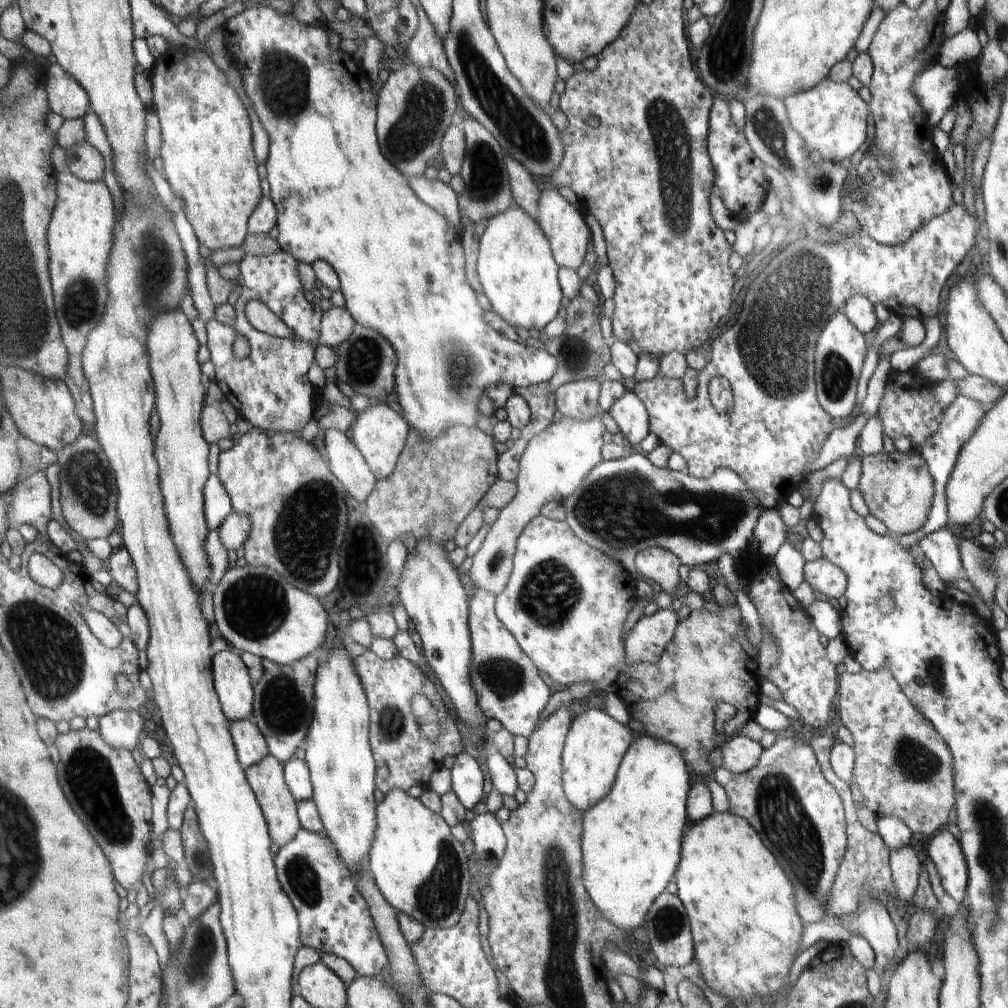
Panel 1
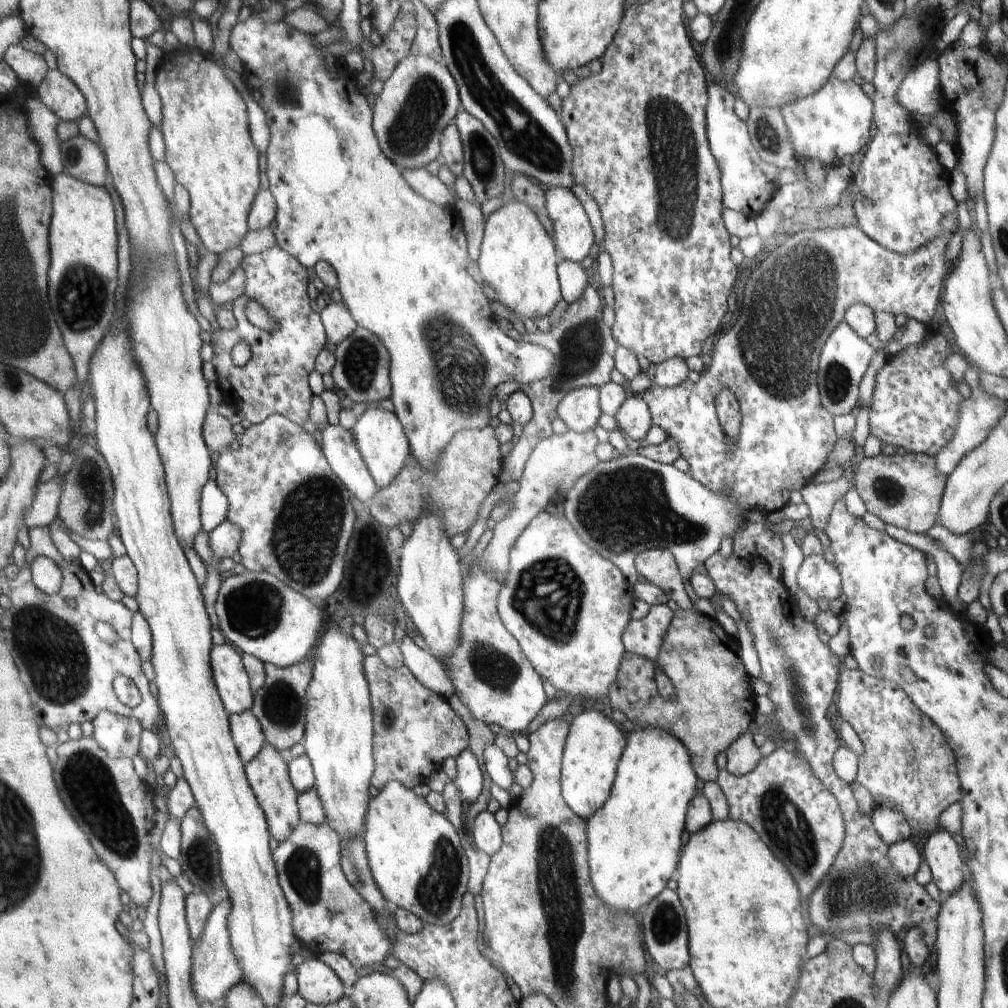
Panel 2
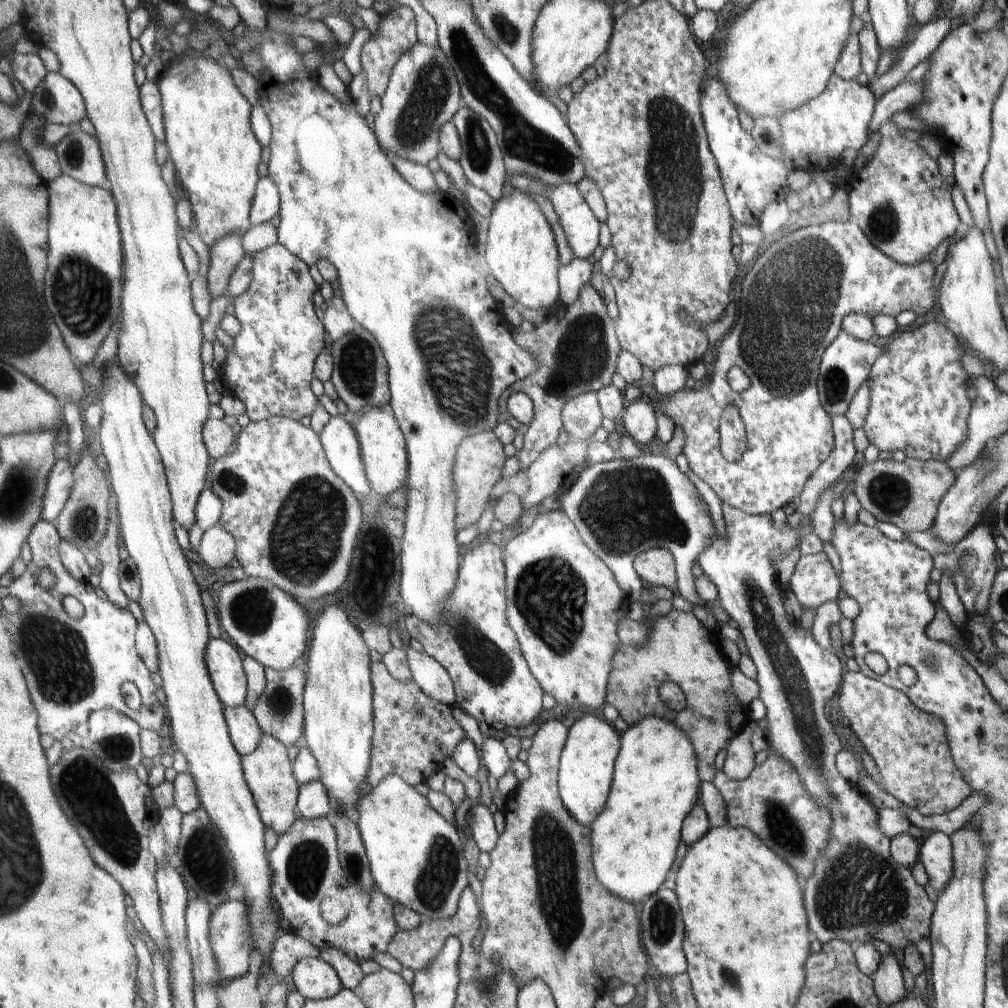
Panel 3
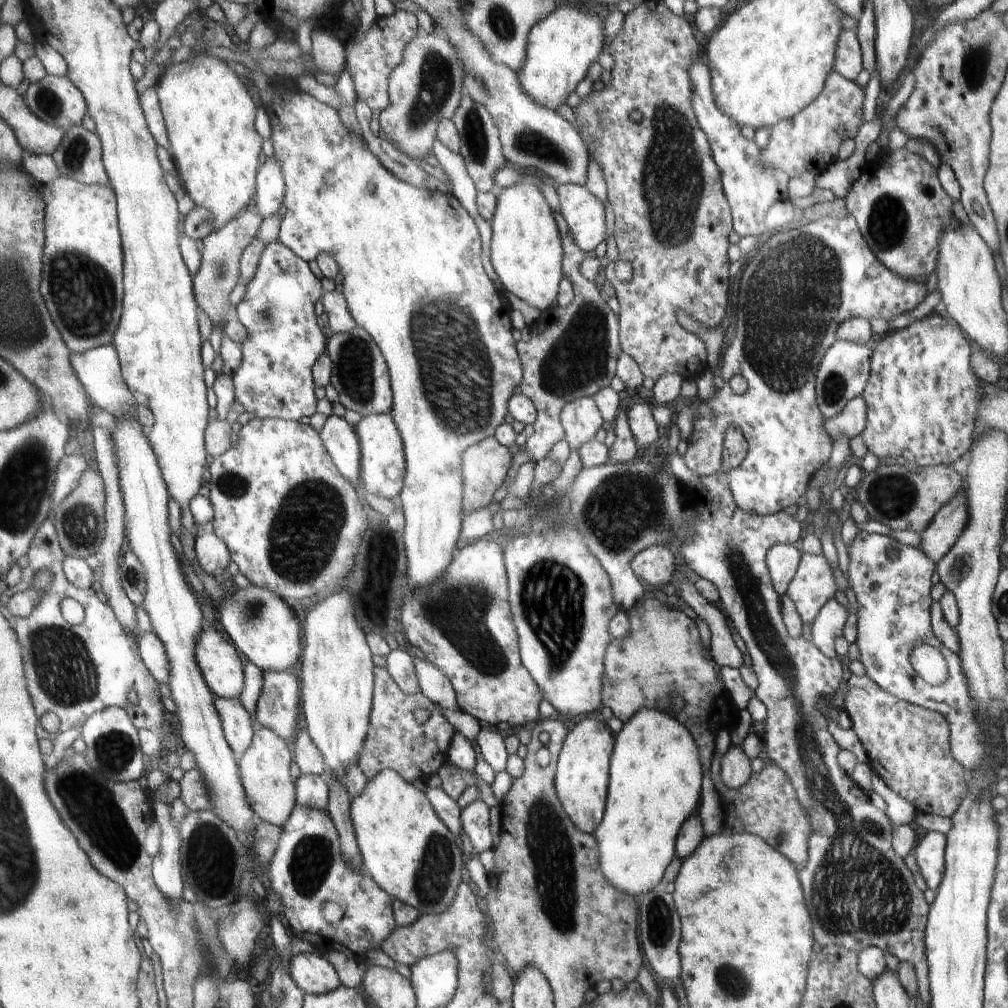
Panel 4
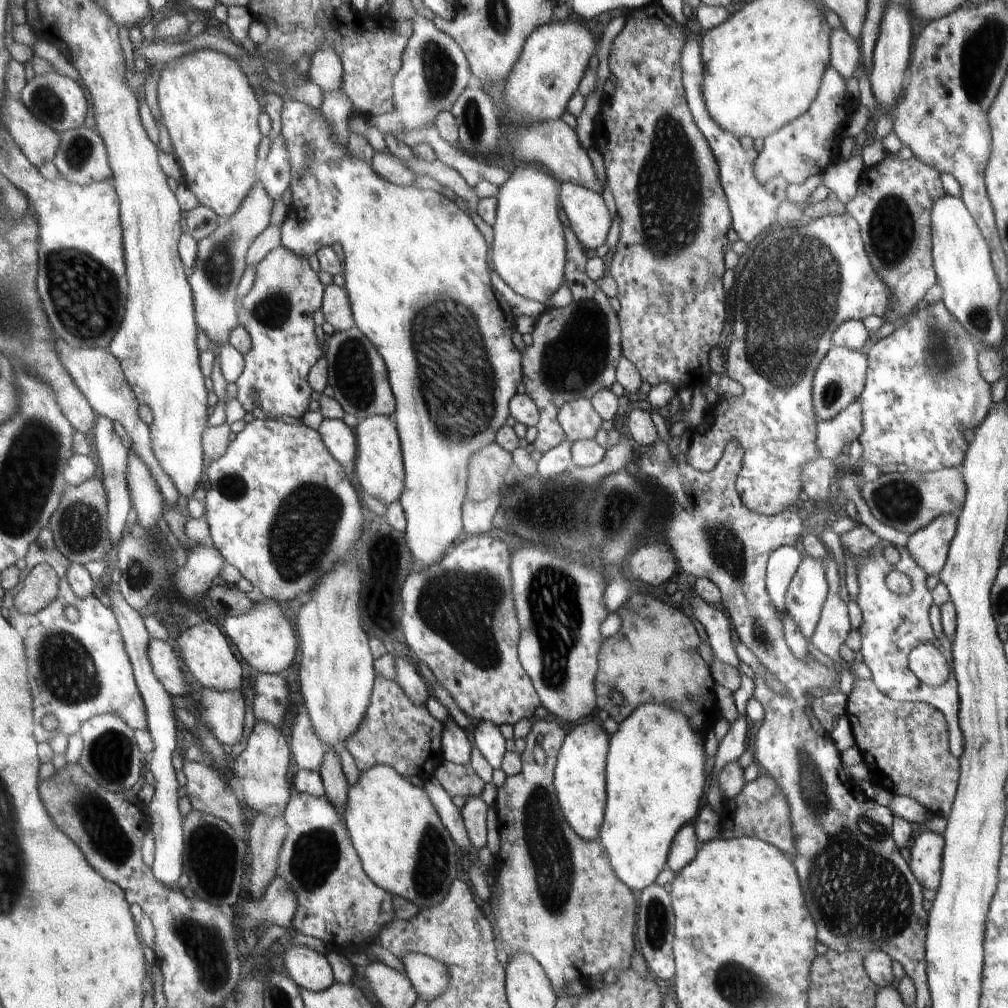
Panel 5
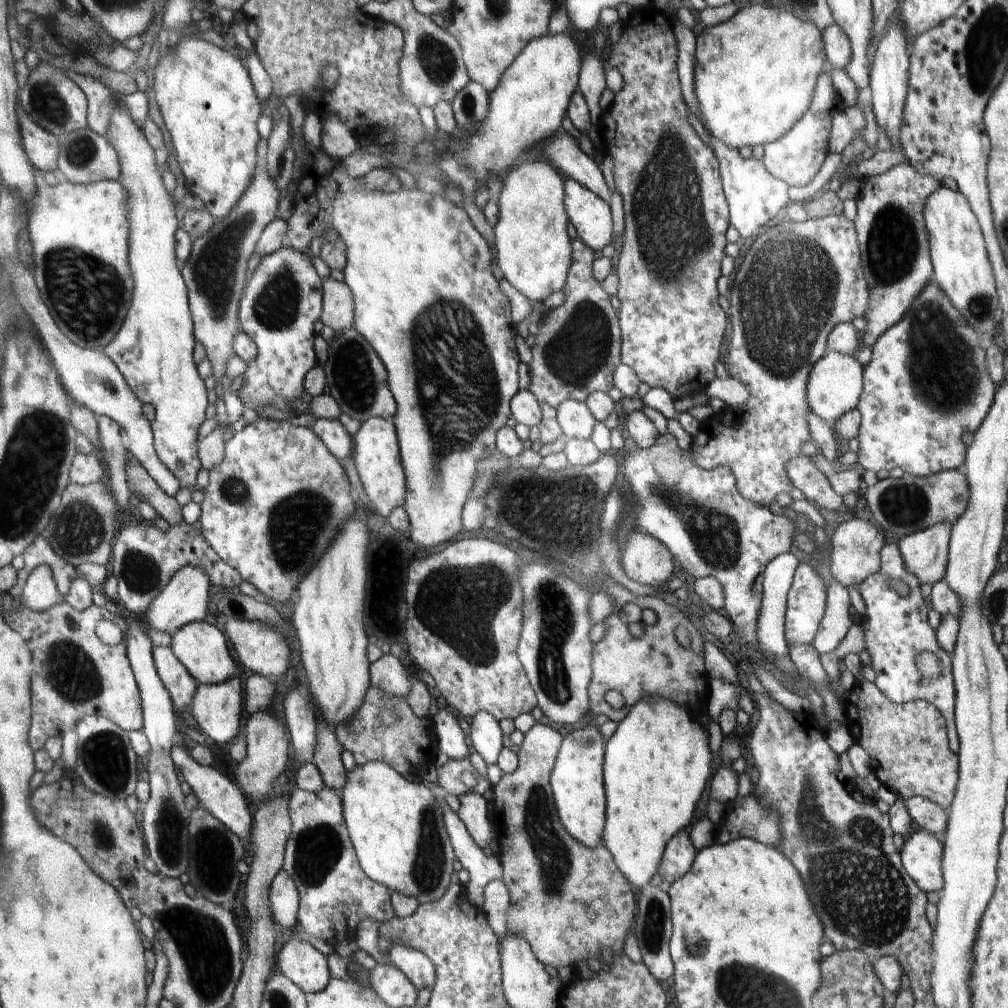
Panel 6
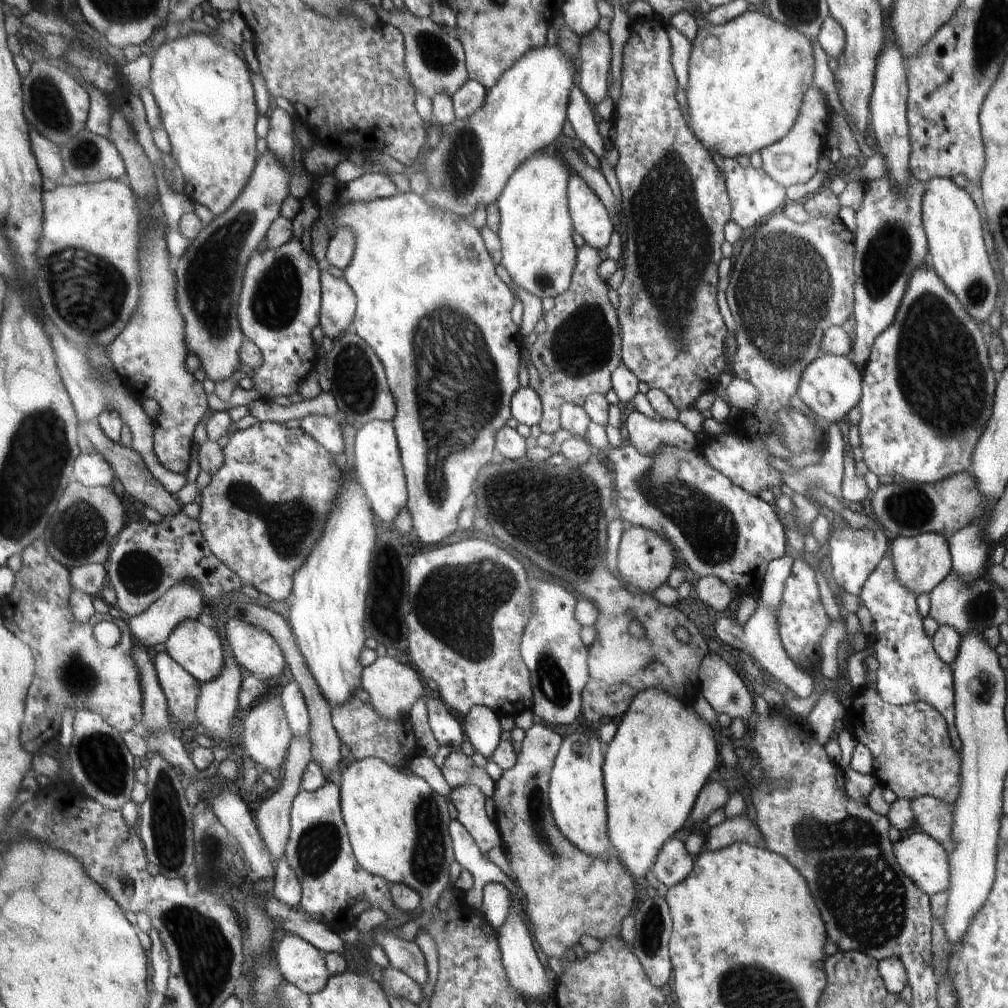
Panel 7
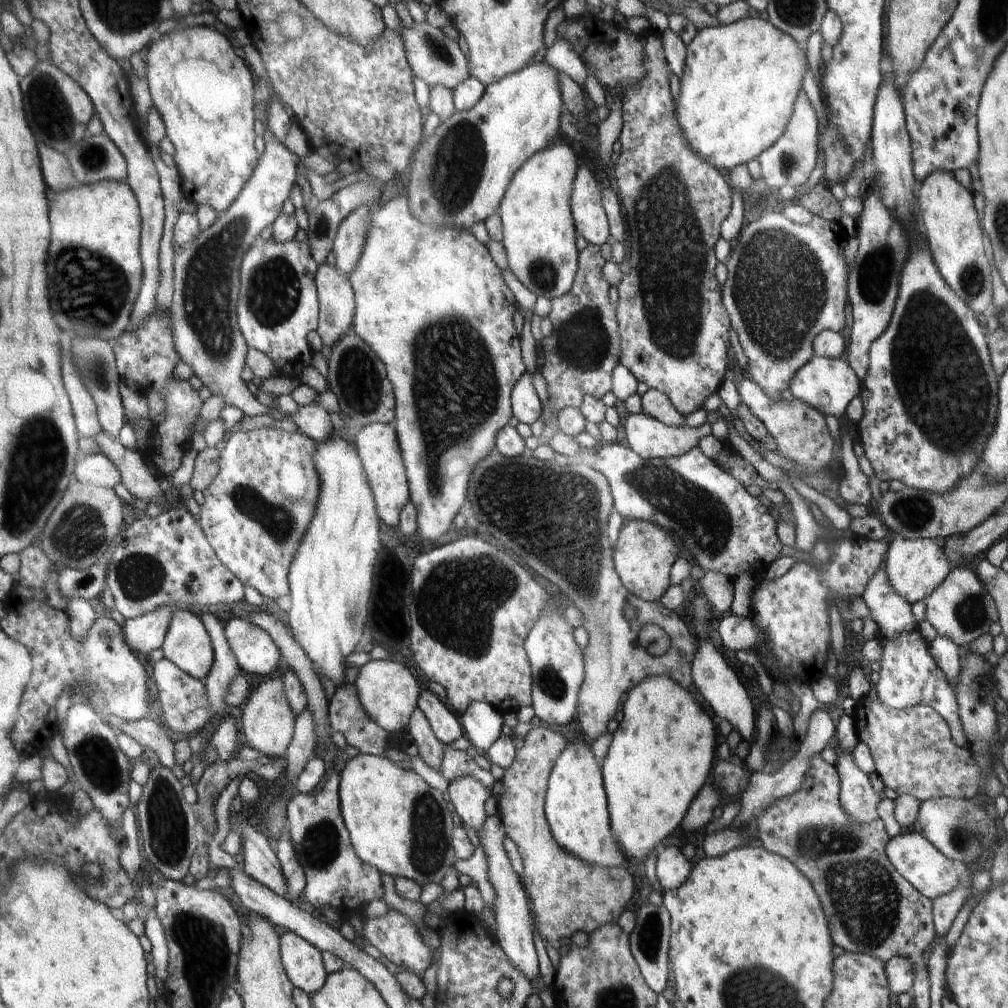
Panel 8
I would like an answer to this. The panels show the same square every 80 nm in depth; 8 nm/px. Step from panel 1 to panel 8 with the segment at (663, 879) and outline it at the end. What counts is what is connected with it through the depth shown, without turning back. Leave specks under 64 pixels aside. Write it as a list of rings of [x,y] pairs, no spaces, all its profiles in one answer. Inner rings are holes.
[[[652,675],[640,686],[628,691],[619,716],[619,727],[612,733],[612,742],[603,761],[604,784],[607,787],[612,828],[617,841],[634,864],[645,860],[646,854],[664,838],[668,838],[690,810],[704,787],[712,768],[716,736],[710,716],[696,704],[692,694],[664,675]]]

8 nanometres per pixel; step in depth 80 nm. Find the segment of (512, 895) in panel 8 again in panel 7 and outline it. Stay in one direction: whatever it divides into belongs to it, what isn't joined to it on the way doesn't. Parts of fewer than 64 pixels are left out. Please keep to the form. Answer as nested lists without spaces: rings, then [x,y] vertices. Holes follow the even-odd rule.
[[[510,908],[506,922],[500,926],[499,948],[502,950],[503,966],[507,970],[508,984],[512,986],[512,990],[516,990],[524,1000],[545,1004],[546,1000],[540,1000],[540,998],[544,998],[546,992],[550,992],[550,982],[544,974],[542,962],[536,956],[534,944],[530,940],[530,932],[526,928],[526,918],[516,908]]]

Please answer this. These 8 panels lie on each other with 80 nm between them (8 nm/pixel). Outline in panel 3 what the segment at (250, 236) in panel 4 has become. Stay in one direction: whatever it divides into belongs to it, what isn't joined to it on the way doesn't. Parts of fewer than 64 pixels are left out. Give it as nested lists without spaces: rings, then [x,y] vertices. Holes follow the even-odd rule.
[[[232,234],[226,239],[219,240],[214,248],[209,248],[210,266],[206,274],[208,282],[208,294],[210,298],[216,299],[224,296],[230,287],[230,274],[242,262],[244,256],[243,236]]]

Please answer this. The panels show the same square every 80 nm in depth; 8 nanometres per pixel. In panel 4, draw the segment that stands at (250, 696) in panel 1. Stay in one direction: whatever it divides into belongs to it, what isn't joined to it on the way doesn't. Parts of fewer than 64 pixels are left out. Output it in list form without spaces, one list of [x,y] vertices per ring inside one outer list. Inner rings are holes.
[[[214,627],[200,632],[200,638],[196,640],[196,664],[200,666],[200,672],[215,697],[240,698],[244,690],[242,660],[235,646],[232,646]]]

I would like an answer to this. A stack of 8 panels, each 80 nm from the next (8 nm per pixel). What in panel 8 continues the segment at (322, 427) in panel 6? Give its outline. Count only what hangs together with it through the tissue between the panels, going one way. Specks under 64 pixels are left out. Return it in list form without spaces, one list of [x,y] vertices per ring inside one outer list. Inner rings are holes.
[[[310,404],[308,406],[300,407],[297,414],[291,417],[292,421],[298,426],[298,431],[305,436],[310,437],[317,444],[327,442],[334,434],[333,424],[331,422],[328,412],[319,404]]]

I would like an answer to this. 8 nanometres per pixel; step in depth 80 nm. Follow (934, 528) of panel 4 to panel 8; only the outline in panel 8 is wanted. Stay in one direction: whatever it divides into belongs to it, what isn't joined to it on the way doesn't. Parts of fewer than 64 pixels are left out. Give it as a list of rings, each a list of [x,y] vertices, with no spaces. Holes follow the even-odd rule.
[[[895,536],[890,541],[888,551],[885,553],[884,568],[888,581],[895,594],[903,597],[910,605],[923,602],[930,598],[932,592],[950,575],[947,559],[943,554],[942,541],[938,539],[904,539]]]

